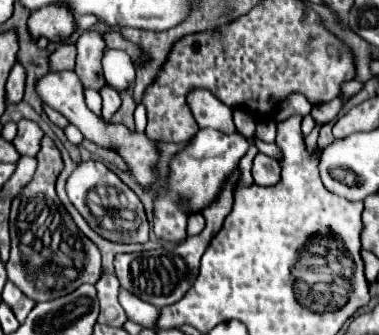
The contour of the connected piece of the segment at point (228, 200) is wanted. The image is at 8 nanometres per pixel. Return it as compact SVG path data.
M237 168L235 176L231 180L227 180L227 188L223 188L223 192L219 192L217 204L209 204L207 208L203 208L201 214L207 220L207 228L199 236L189 236L179 244L165 244L157 250L117 254L115 256L115 276L119 278L121 286L125 290L129 290L131 294L135 294L137 298L141 298L157 308L163 308L163 306L169 306L169 304L175 304L177 300L181 300L185 296L185 292L191 288L191 284L195 282L195 276L199 274L199 262L201 262L201 256L205 254L211 238L219 232L225 216L233 208L233 190L237 188L239 176L241 174Z

